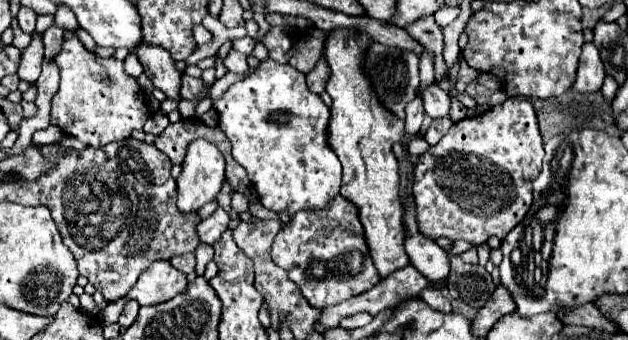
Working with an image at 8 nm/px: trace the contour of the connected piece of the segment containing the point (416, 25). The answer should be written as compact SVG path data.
M426 16L426 18L418 18L416 22L412 22L406 32L418 40L426 50L434 52L436 56L436 80L446 78L446 66L442 60L442 30L436 24L434 16Z

